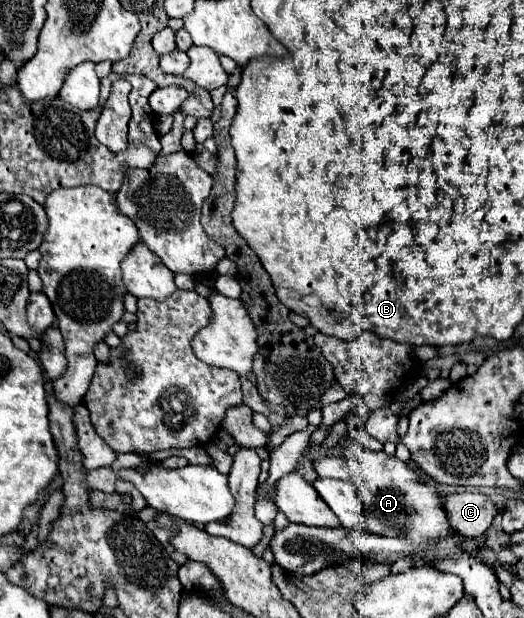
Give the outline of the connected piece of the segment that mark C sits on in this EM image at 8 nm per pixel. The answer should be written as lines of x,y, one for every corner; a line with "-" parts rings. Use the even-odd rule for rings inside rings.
483,492
443,494
443,510
451,528
461,536
483,536
499,512
499,502

